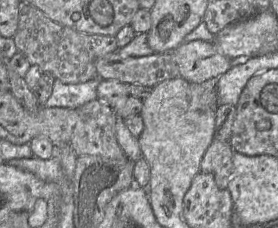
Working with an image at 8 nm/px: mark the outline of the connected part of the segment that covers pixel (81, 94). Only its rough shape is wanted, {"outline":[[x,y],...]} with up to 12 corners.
{"outline":[[98,77],[65,84],[55,79],[44,107],[77,109],[97,100]]}

